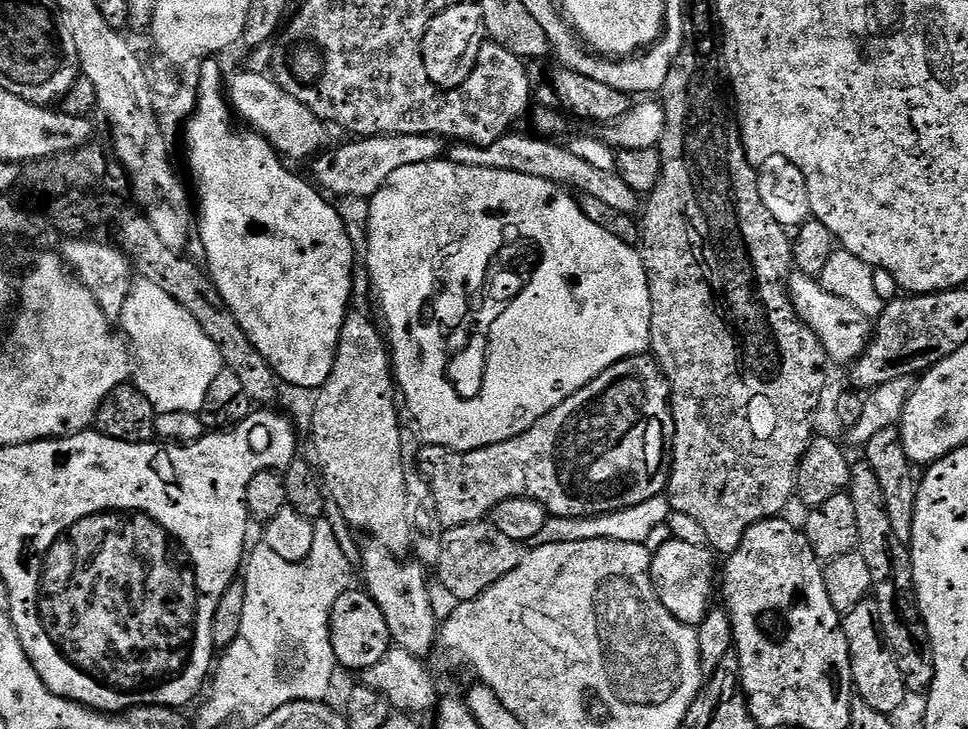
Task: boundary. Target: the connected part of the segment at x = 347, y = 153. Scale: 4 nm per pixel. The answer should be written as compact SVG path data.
M429 133L424 134L377 134L365 136L357 139L357 144L341 143L331 150L317 155L311 161L312 172L315 183L319 185L325 193L336 196L364 196L371 198L375 192L382 190L384 184L389 183L395 177L402 166L414 166L415 164L425 164L431 160L441 159L446 152L446 140L443 136L436 136Z

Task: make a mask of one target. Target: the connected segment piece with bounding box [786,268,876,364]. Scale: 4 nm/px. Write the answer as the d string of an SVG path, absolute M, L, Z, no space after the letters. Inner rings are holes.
M800 268L795 269L789 280L787 277L786 284L793 309L804 310L805 323L822 341L831 361L838 364L841 364L840 362L852 364L867 352L876 330L875 323L874 326L872 324L873 317L869 312L861 310L850 300L830 293L819 279L803 272Z

